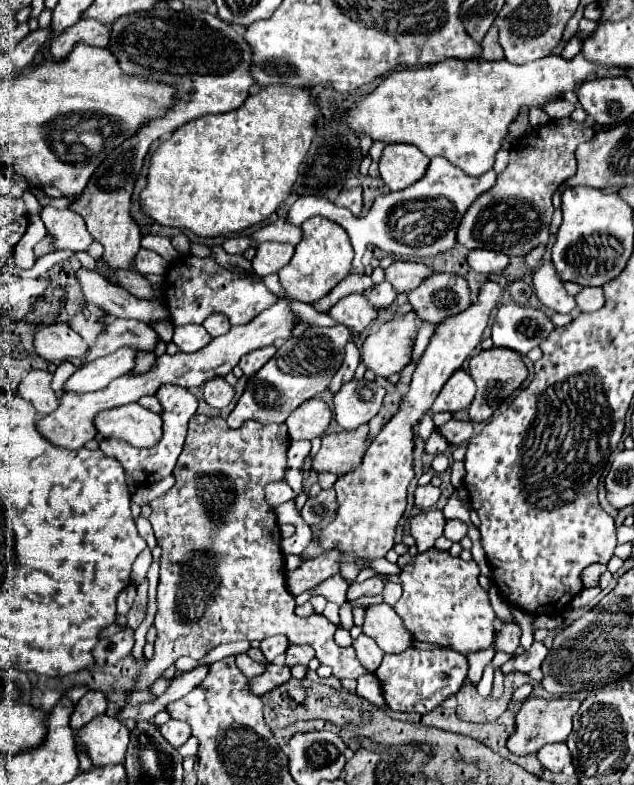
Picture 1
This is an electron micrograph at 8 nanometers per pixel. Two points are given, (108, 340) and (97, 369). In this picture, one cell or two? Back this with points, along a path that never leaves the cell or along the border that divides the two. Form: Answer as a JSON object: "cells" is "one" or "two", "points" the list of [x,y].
{"cells":"two","points":[[85,362],[88,363],[92,360],[100,359],[102,356],[107,356],[123,347],[130,347],[135,351]]}

